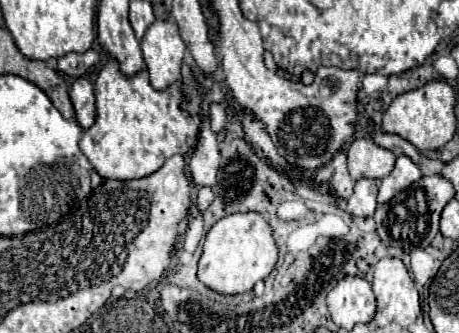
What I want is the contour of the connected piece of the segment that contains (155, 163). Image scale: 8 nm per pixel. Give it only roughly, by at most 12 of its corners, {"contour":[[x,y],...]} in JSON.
{"contour":[[98,73],[80,151],[102,179],[142,179],[194,147],[178,83]]}

